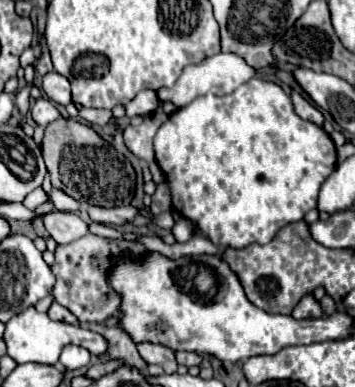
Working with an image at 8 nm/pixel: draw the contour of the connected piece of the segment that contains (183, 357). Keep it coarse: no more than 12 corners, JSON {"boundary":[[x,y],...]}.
{"boundary":[[177,352],[177,362],[191,368],[201,364],[193,352]]}

